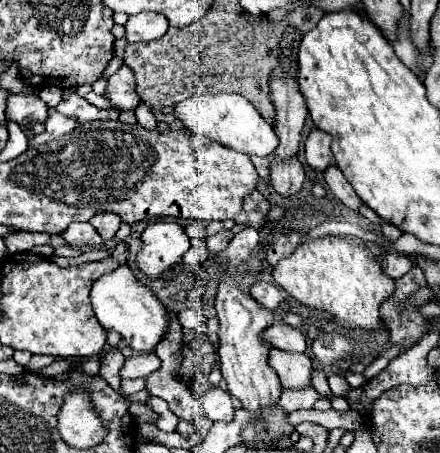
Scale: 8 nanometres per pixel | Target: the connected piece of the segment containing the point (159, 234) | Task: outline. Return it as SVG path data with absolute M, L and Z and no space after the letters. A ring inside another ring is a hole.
M152 223L140 239L142 247L134 257L134 267L148 279L162 277L190 249L190 239L178 223Z

